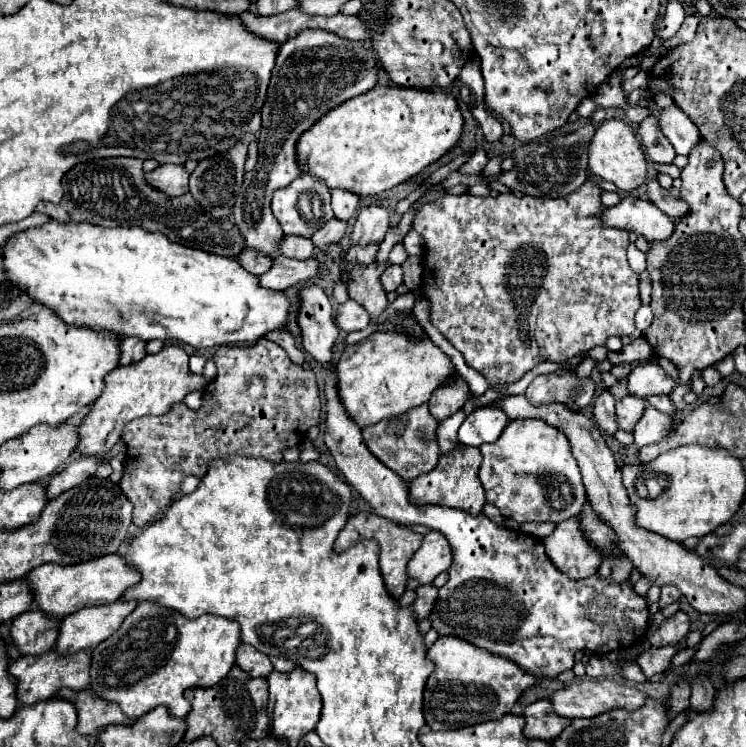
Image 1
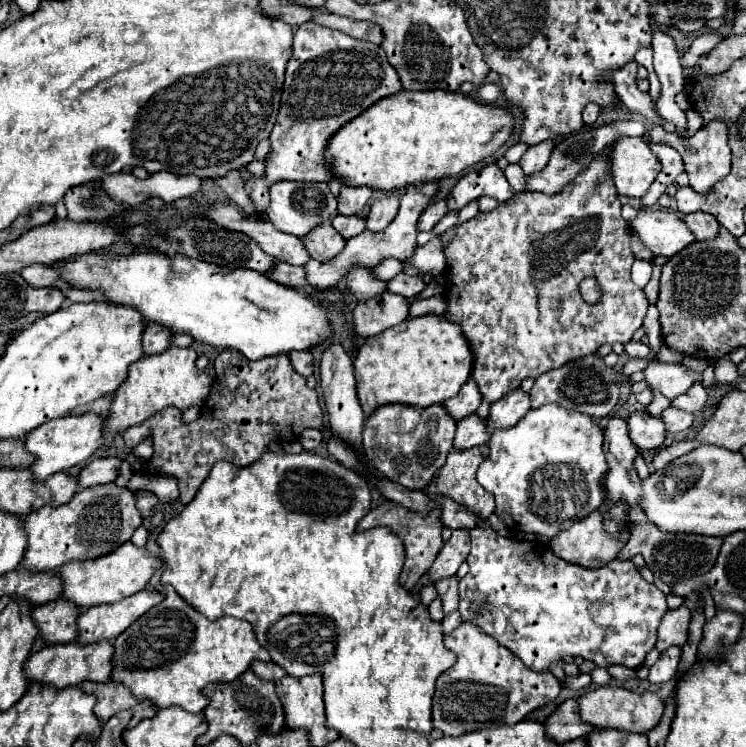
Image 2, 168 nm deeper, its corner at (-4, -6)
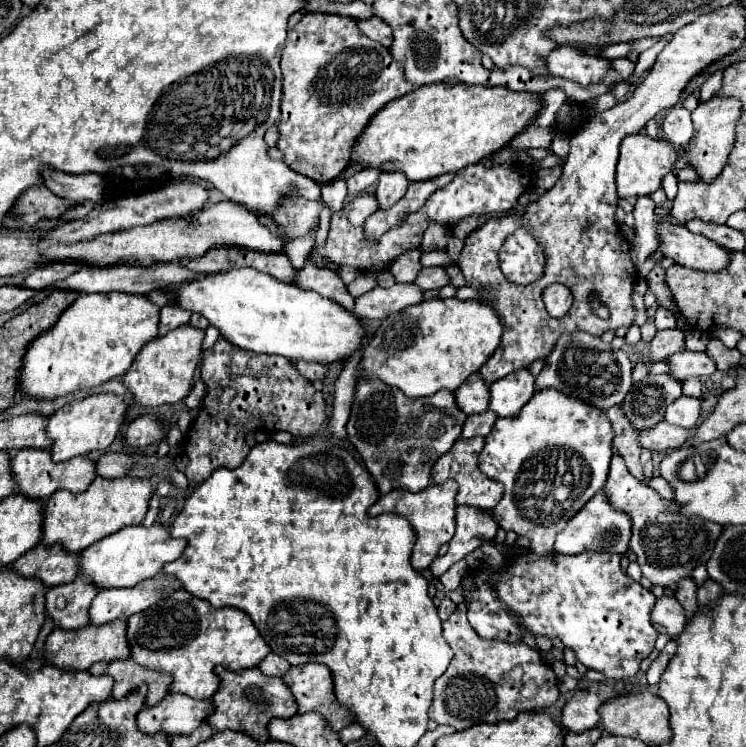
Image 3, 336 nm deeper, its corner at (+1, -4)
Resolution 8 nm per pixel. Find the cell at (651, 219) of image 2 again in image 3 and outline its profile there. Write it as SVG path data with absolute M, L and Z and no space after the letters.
M660 222L658 234L662 240L660 250L666 258L672 258L680 266L692 268L692 270L724 270L724 266L730 262L730 252L712 240L692 234L684 224L670 224Z

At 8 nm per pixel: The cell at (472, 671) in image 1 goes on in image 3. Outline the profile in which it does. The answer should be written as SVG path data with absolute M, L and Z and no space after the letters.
M462 602L456 612L444 622L444 640L454 650L448 670L434 682L434 702L430 718L436 724L448 724L456 730L466 730L480 722L514 720L520 712L542 710L552 706L558 692L558 678L552 666L538 650L524 642L498 642L480 638L466 620L468 606Z

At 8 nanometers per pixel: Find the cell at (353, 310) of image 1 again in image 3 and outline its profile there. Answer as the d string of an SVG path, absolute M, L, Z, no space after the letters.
M394 284L390 288L376 286L356 298L354 314L360 320L382 320L418 302L424 302L424 290L418 290L414 284Z

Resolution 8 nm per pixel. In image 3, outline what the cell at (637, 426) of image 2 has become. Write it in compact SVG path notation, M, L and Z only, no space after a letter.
M660 422L654 428L640 432L642 448L658 450L658 452L680 448L688 438L690 438L690 430L682 430L680 426L670 426L668 422Z

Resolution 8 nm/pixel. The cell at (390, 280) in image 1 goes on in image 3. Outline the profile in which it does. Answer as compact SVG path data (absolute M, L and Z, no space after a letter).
M422 268L422 272L418 274L416 282L418 288L422 290L440 290L446 284L450 284L450 276L446 272L446 268Z

